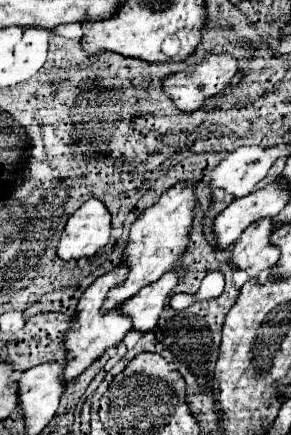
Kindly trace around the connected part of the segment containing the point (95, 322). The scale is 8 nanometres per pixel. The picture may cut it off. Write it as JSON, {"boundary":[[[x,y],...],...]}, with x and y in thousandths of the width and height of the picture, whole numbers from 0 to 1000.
{"boundary":[[[402,609],[381,628],[347,632],[313,660],[299,660],[299,669],[278,678],[258,729],[244,738],[237,766],[223,766],[223,802],[237,811],[237,821],[223,821],[223,848],[216,848],[216,876],[244,880],[258,876],[285,853],[299,853],[299,844],[313,834],[326,834],[375,798],[395,798],[402,789],[423,784],[430,766],[450,756],[450,733],[416,724],[409,710],[388,710],[375,720],[347,720],[347,697],[361,687],[361,674],[375,664],[388,664],[395,655],[409,655],[416,646],[430,646],[436,632],[436,614],[430,609]]]}

